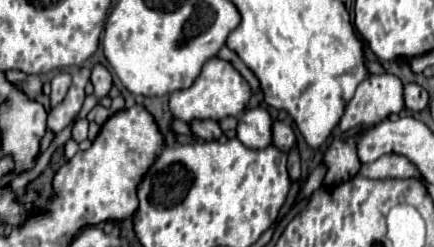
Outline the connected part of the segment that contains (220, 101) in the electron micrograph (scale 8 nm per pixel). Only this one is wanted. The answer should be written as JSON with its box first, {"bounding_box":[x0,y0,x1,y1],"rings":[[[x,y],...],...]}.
{"bounding_box":[169,56,251,124],"rings":[[[215,56],[215,58],[207,60],[207,64],[203,66],[199,78],[195,80],[195,84],[191,88],[171,94],[169,108],[175,118],[189,124],[193,118],[221,120],[225,116],[239,116],[245,110],[249,98],[251,98],[251,88],[247,84],[247,80],[229,62]]]}

